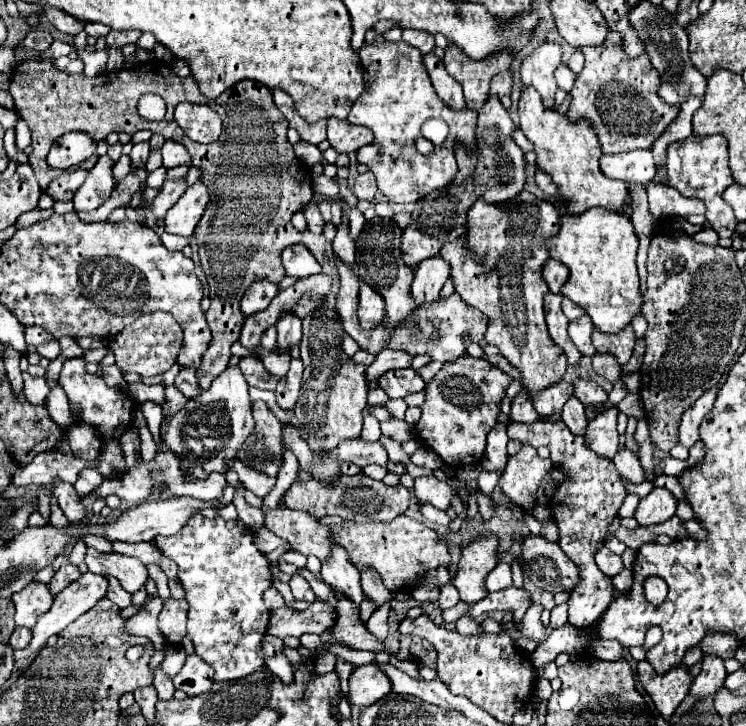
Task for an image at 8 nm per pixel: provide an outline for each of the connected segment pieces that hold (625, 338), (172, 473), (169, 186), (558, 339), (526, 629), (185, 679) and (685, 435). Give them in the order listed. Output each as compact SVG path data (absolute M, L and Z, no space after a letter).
M627 325L627 329L621 329L619 333L599 333L597 329L593 329L591 337L599 353L615 355L621 365L629 361L635 347L635 331L631 329L631 325Z
M161 435L161 441L157 445L157 453L155 453L155 457L151 461L139 461L135 467L123 471L119 477L103 481L103 485L97 491L93 491L91 495L97 495L97 497L117 495L119 499L137 505L137 503L143 503L149 497L153 497L155 491L157 493L167 491L167 495L191 495L195 499L205 501L205 499L219 497L223 487L225 487L225 475L223 473L211 473L211 477L207 477L205 481L193 481L191 477L187 477L187 473L183 473L183 469L179 469L179 459L173 457L173 453L165 447L163 435Z
M181 177L181 179L167 179L167 181L163 183L161 191L157 193L157 197L153 199L153 205L151 205L153 213L155 213L159 219L165 217L165 213L179 201L179 197L185 193L185 189L187 189L185 177Z
M547 293L545 297L545 317L547 317L547 327L549 327L549 335L551 339L555 341L555 345L559 345L565 355L567 355L567 361L569 365L575 365L579 359L581 359L581 353L579 349L575 349L573 341L569 339L567 335L567 317L563 315L563 309L561 309L561 301L563 301L563 295L561 293Z
M533 603L525 617L523 617L523 625L521 625L521 633L533 641L543 641L547 637L547 629L541 623L541 613L543 613L543 605Z
M193 653L187 657L183 669L173 677L173 685L175 689L183 689L189 697L195 697L211 689L213 677L215 669L211 669L211 665Z
M711 387L687 409L687 413L683 413L679 427L679 443L685 445L687 449L693 447L695 441L699 439L699 423L711 411L715 397L717 397L717 387Z

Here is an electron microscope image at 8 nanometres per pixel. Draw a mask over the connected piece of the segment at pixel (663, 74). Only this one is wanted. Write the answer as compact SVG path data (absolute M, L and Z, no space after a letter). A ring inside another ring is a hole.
M641 1L633 11L631 11L631 25L639 31L639 37L645 41L645 51L651 57L651 63L659 71L661 85L659 85L659 97L667 101L667 105L681 105L689 97L703 97L705 93L705 77L691 65L689 59L689 39L685 29L675 21L673 15L663 11L661 7L651 5L649 1Z

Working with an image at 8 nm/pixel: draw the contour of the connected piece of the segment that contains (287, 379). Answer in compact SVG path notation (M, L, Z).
M291 359L291 369L275 389L277 405L281 409L293 409L299 397L304 365L301 359Z

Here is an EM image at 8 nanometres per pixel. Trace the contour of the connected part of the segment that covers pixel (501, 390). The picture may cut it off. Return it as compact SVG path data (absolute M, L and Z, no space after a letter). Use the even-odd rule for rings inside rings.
M461 357L455 363L447 363L441 367L441 371L435 375L431 383L425 385L425 403L421 405L421 419L415 425L417 435L425 441L427 447L431 447L449 467L463 467L479 463L485 451L485 439L487 433L497 425L497 417L501 413L501 399L505 397L507 387L513 383L513 377L503 373L501 369L493 367L485 359L471 359Z

